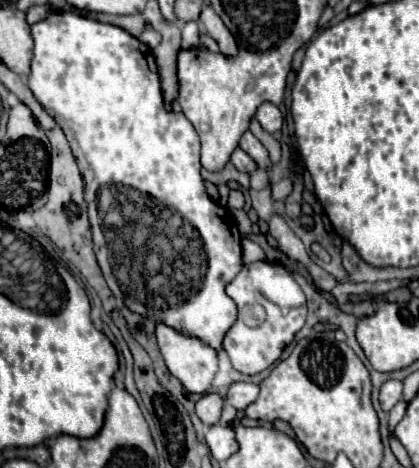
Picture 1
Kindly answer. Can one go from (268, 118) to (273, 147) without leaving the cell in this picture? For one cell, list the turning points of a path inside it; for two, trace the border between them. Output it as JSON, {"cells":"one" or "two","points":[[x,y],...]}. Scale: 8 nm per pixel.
{"cells":"two","points":[[255,118],[258,120],[258,123],[262,126],[262,129],[264,129],[264,131],[267,131],[268,133],[271,133],[273,135]]}

